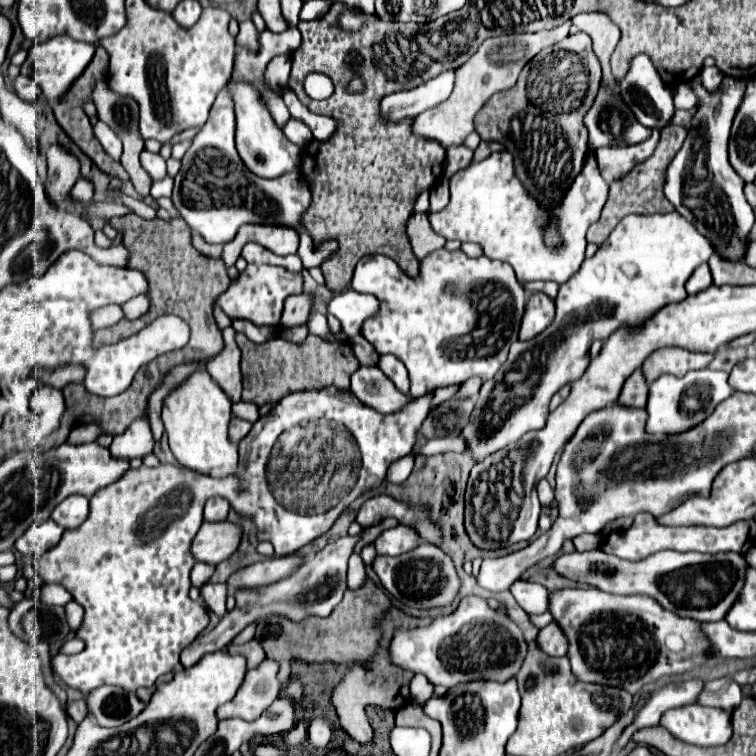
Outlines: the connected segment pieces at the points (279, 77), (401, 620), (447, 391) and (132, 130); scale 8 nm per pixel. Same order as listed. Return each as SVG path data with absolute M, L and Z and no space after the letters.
M279 55L272 58L272 62L266 68L266 82L272 90L284 90L289 80L291 60L287 55Z
M392 608L386 618L380 622L379 628L382 630L382 640L377 649L376 658L370 662L370 666L352 666L348 668L348 674L344 676L344 680L334 688L332 692L332 704L338 712L340 718L340 726L360 744L368 744L374 740L374 730L368 722L366 716L366 706L378 706L378 708L390 708L390 710L398 710L404 704L410 702L410 680L414 678L412 672L394 666L390 662L390 654L388 653L389 644L394 638L394 630L402 628L420 628L420 626L428 626L430 618L410 618L404 612Z
M450 386L450 388L440 388L434 392L434 398L432 398L432 406L440 406L440 402L446 402L448 398L454 396L454 392L458 392L458 386Z
M104 80L96 82L96 86L94 86L94 90L92 90L92 102L94 102L96 110L98 110L98 118L100 118L102 122L106 122L106 124L124 140L124 152L122 152L122 156L120 156L120 164L122 164L124 170L128 172L128 176L130 176L130 180L132 180L136 192L138 192L140 196L146 196L146 194L150 192L152 180L150 180L150 176L146 174L146 170L144 170L144 168L140 166L140 162L138 162L138 156L140 156L140 152L144 150L144 142L142 142L140 136L138 136L138 104L136 104L132 98L128 98L128 96L118 96L114 90L108 90L108 84L106 84Z

